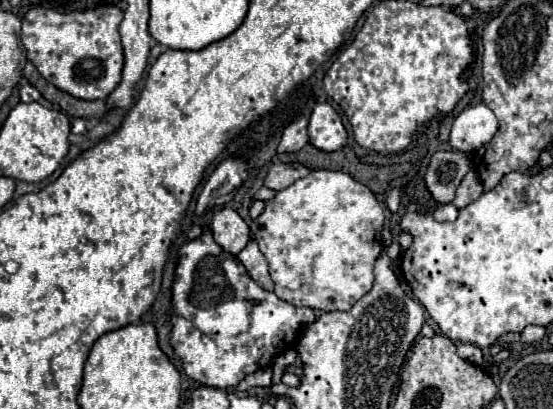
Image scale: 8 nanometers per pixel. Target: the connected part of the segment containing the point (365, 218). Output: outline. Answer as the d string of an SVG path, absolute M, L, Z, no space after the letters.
M315 170L293 186L277 192L275 198L267 202L265 212L253 220L251 232L269 262L275 294L281 300L313 310L349 310L373 286L373 264L383 250L383 218L383 208L367 186L345 172Z

